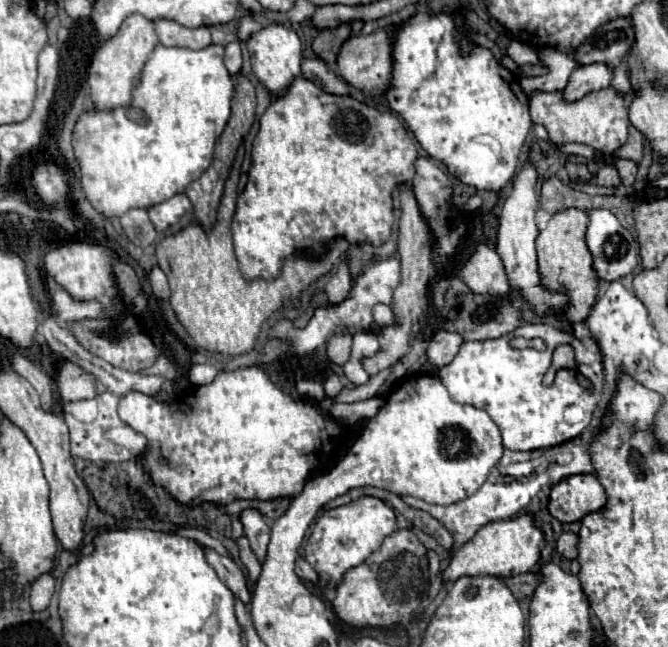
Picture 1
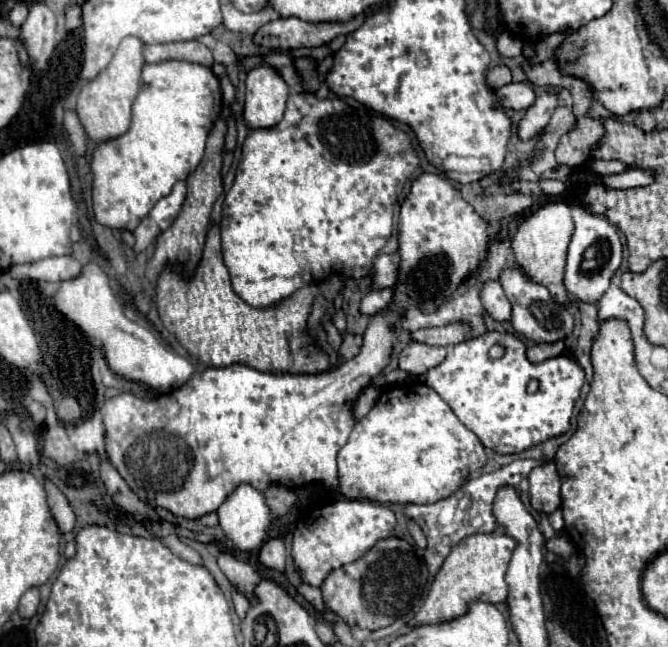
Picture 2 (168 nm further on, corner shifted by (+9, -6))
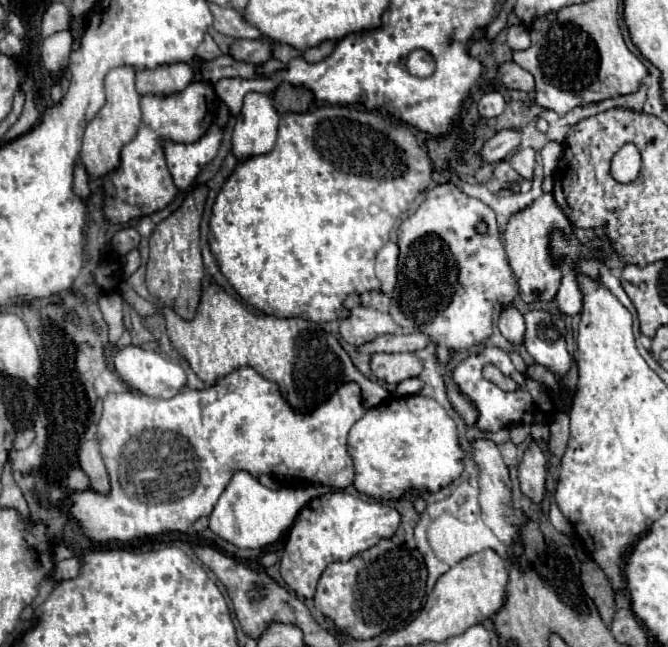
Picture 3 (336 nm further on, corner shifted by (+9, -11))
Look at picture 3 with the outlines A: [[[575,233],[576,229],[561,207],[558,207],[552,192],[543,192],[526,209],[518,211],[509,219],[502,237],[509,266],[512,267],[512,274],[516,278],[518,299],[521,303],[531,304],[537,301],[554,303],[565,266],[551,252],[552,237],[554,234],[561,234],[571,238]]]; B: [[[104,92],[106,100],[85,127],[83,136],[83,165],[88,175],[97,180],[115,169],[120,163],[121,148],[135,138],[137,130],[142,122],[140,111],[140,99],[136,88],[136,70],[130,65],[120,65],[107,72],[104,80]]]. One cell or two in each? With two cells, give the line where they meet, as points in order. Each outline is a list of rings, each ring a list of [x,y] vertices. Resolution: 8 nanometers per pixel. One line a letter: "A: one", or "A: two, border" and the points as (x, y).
A: one
B: one

